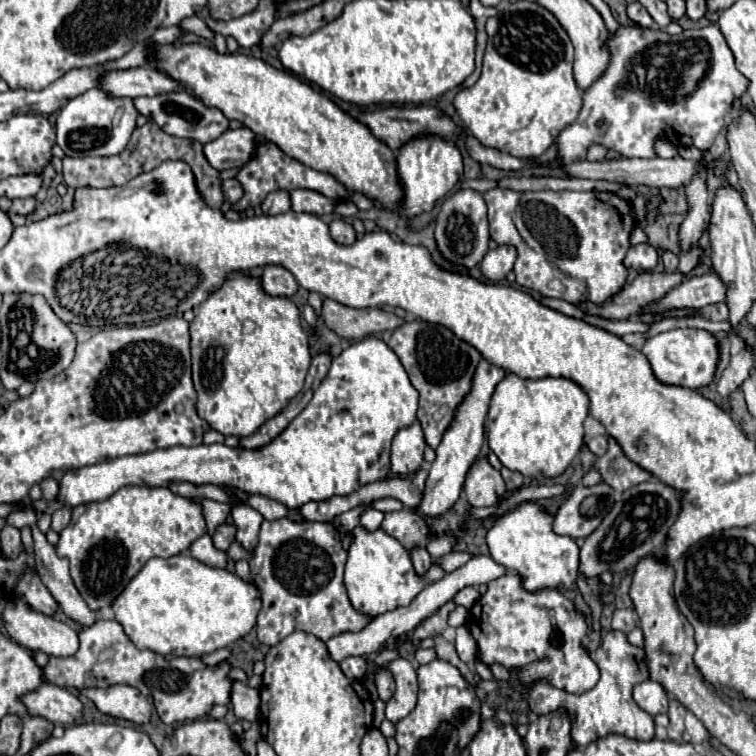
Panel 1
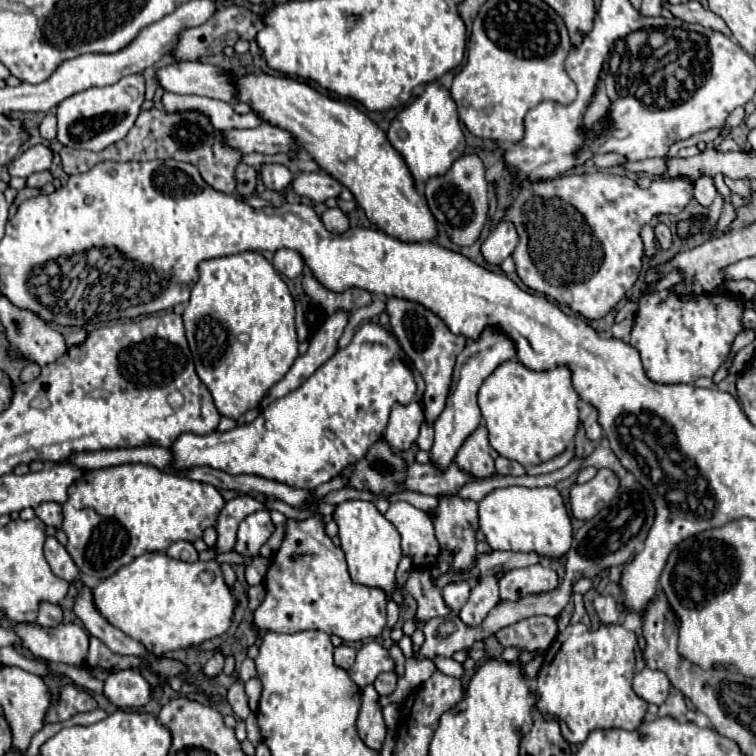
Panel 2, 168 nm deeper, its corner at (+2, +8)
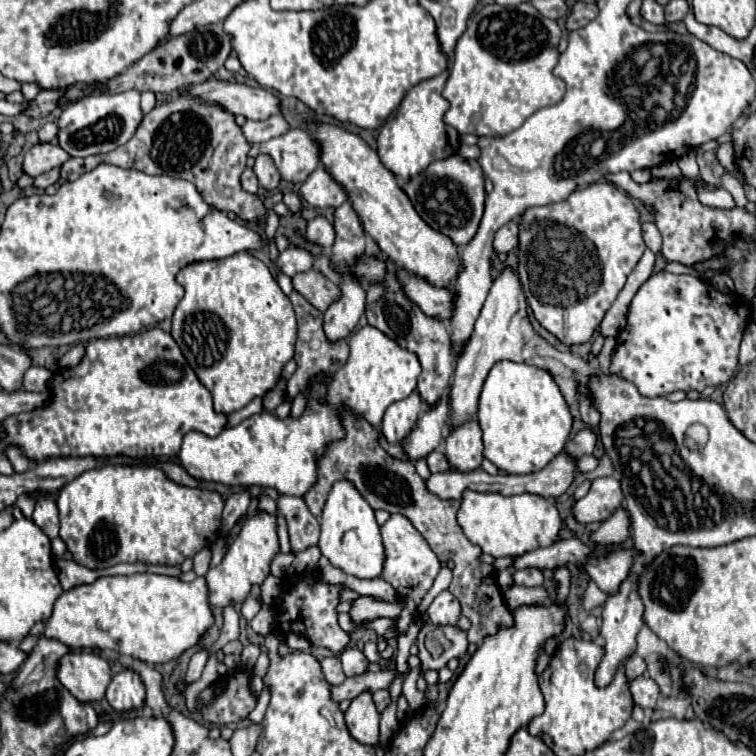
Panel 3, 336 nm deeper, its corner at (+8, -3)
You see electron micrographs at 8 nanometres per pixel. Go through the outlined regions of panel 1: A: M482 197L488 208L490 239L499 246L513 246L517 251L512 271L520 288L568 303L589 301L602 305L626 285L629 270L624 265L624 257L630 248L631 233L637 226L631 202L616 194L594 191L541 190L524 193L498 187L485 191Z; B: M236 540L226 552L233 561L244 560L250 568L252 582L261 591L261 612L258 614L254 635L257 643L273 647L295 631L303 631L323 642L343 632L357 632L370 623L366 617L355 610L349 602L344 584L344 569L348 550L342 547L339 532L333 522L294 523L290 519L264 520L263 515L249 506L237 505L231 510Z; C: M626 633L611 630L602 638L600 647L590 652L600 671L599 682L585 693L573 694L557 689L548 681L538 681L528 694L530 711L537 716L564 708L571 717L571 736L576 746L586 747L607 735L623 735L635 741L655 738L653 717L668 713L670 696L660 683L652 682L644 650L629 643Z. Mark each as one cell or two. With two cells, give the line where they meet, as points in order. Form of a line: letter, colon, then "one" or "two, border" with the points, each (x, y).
A: one
B: two, border (264, 520), (259, 525), (257, 539), (251, 549), (246, 548), (236, 540)
C: two, border (649, 678), (639, 682), (631, 690), (631, 695), (634, 702), (652, 717)

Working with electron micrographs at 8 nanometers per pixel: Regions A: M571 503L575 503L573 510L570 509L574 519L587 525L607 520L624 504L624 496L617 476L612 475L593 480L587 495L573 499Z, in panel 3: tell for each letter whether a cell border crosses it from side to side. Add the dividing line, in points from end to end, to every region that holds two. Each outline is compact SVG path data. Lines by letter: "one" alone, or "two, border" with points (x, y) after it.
A: one

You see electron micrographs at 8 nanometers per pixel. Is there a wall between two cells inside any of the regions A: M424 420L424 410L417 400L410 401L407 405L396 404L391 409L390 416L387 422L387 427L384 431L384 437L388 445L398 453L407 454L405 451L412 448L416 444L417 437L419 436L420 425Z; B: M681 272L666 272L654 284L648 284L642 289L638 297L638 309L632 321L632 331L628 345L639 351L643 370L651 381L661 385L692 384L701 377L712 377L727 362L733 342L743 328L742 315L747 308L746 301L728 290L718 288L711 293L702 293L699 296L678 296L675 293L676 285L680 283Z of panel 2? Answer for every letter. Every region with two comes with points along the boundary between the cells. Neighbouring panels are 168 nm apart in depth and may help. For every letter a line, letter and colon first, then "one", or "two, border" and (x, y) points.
A: one
B: one

